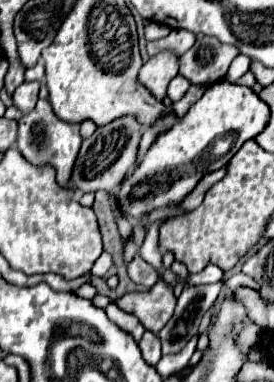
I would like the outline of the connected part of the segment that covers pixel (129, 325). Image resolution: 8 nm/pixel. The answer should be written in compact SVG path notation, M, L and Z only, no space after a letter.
M113 303L113 305L109 305L105 311L107 311L107 317L109 317L109 319L113 319L113 323L117 323L123 331L127 331L129 335L133 335L133 339L135 339L135 341L139 341L139 339L141 339L141 335L145 333L143 323L141 323L135 315L131 315L131 313L127 313L127 311L119 309L115 303Z

